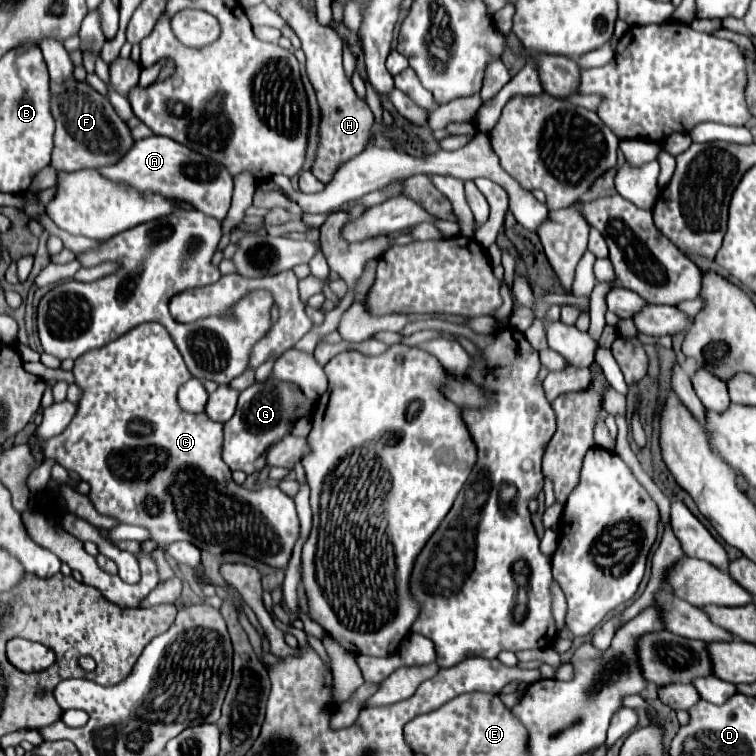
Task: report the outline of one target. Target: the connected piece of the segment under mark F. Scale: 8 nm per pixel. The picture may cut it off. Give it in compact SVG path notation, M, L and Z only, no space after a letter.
M70 78L66 86L52 86L54 106L52 114L56 120L56 134L54 134L54 152L52 152L52 166L58 172L74 172L80 168L98 168L110 166L126 154L126 150L134 144L126 122L118 118L108 98L100 96L92 90L86 82L76 82Z

